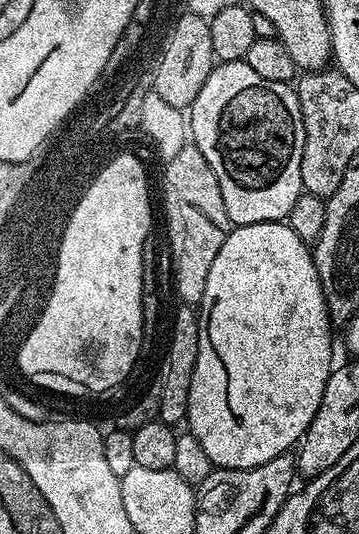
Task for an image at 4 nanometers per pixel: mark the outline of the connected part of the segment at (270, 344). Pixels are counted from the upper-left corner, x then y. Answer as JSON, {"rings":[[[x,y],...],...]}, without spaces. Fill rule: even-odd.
{"rings":[[[261,222],[260,224],[240,224],[232,227],[227,233],[221,250],[217,250],[217,258],[213,258],[213,267],[209,269],[209,278],[205,282],[205,294],[201,301],[201,308],[199,349],[187,399],[186,427],[195,435],[197,442],[201,442],[205,454],[209,454],[215,468],[252,468],[290,453],[309,430],[317,414],[317,406],[321,406],[321,394],[325,394],[325,382],[329,382],[333,371],[333,363],[331,364],[333,325],[331,315],[327,312],[323,287],[315,269],[315,258],[308,241],[302,240],[287,222]]]}

